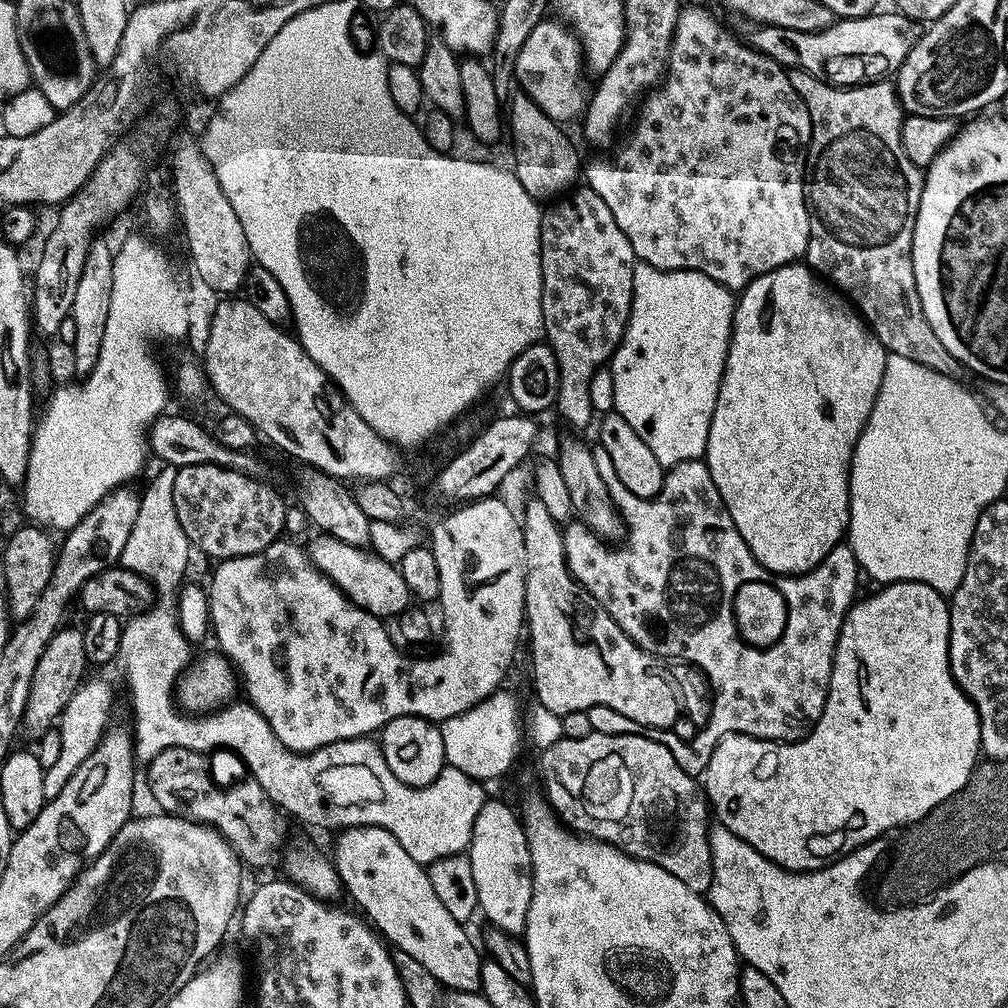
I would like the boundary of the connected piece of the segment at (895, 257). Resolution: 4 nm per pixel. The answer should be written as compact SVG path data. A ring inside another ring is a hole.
M892 82L862 84L859 88L836 87L836 96L861 94L867 94L870 99L861 108L852 106L852 117L850 122L844 122L844 132L832 128L837 117L824 116L820 120L812 120L812 124L821 124L822 130L812 130L812 141L808 147L804 196L812 214L812 241L808 244L810 255L806 260L807 267L831 281L855 305L889 354L910 358L910 362L918 362L918 366L926 366L959 381L966 369L950 354L950 350L946 350L946 346L942 346L942 342L938 342L938 334L934 334L934 326L930 326L926 310L922 310L918 278L914 278L912 247L916 219L922 206L925 173L914 166L910 158L906 158L906 150L902 146L905 108L900 103L897 85Z

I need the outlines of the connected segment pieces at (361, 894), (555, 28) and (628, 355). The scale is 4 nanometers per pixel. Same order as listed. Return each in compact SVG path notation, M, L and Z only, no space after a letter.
M346 828L337 836L340 837L336 840L336 856L334 855L336 873L340 875L347 895L356 899L355 907L371 921L381 937L392 948L406 950L410 958L422 962L422 966L426 966L426 970L439 980L441 987L454 992L478 994L482 989L483 955L480 956L466 933L468 931L465 925L454 922L454 918L446 911L446 906L438 902L438 894L434 894L427 867L414 862L414 858L410 858L410 854L402 850L398 840L381 828Z
M545 18L530 38L526 39L520 54L521 66L516 70L515 79L519 87L520 84L524 87L521 88L523 95L529 96L550 119L561 126L568 126L571 120L579 121L585 115L584 64L586 65L586 60L582 55L582 45L576 33L559 19L556 20Z
M637 263L636 273L634 274L634 298L632 299L632 317L628 320L628 329L624 335L624 340L620 344L620 349L610 361L610 371L614 378L614 394L616 395L615 411L654 450L658 462L666 470L671 470L688 460L704 460L708 455L708 439L710 438L710 426L714 418L714 410L718 406L720 397L720 387L724 381L724 371L728 361L728 351L732 345L732 320L736 316L737 297L729 288L724 288L718 282L706 278L706 274L701 272L663 272L657 268L651 268L649 264Z

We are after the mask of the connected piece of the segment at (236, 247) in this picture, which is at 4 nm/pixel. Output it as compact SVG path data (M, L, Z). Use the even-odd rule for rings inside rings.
M184 144L176 153L172 156L172 176L176 179L176 200L175 205L178 207L178 220L184 223L184 236L188 239L188 252L192 255L192 264L196 267L196 276L209 288L212 292L232 292L228 294L236 294L236 292L245 287L248 283L248 277L254 267L254 257L250 246L248 245L248 239L246 238L246 230L242 230L242 222L238 222L238 214L234 214L234 206L230 206L230 198L226 198L226 194L222 190L222 186L218 182L218 178L214 174L214 170L210 166L210 162L204 157L204 152L195 144Z

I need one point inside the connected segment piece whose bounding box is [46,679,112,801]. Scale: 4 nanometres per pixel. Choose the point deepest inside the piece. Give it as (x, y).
(84, 724)

